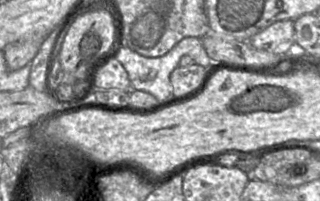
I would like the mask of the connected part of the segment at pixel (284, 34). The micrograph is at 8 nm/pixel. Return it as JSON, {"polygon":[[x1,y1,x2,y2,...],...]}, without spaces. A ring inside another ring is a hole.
{"polygon":[[294,20,274,22,247,41,258,50,286,53,295,43]]}

